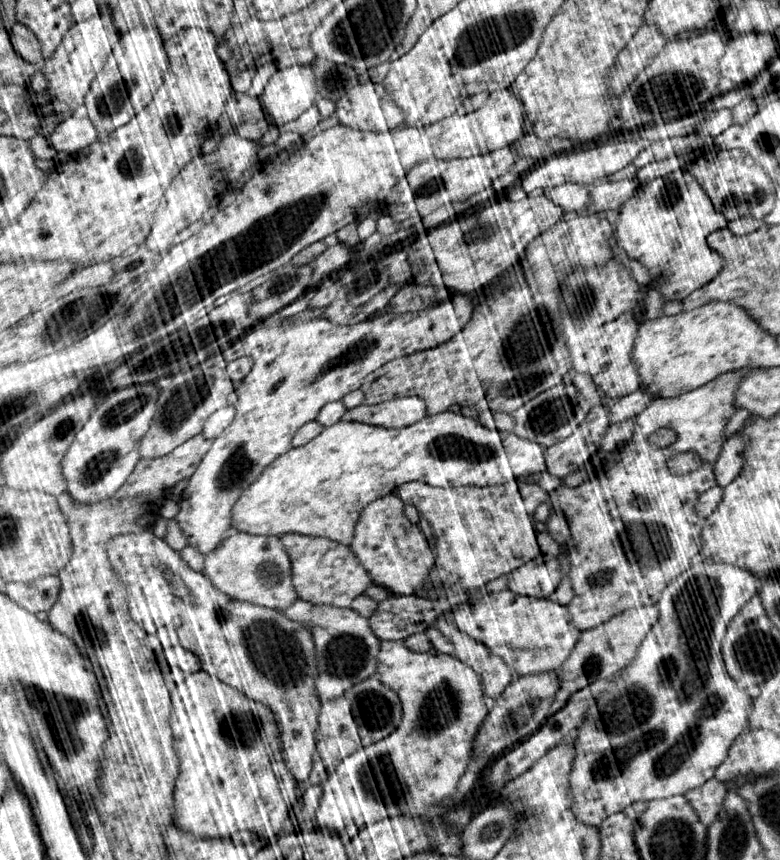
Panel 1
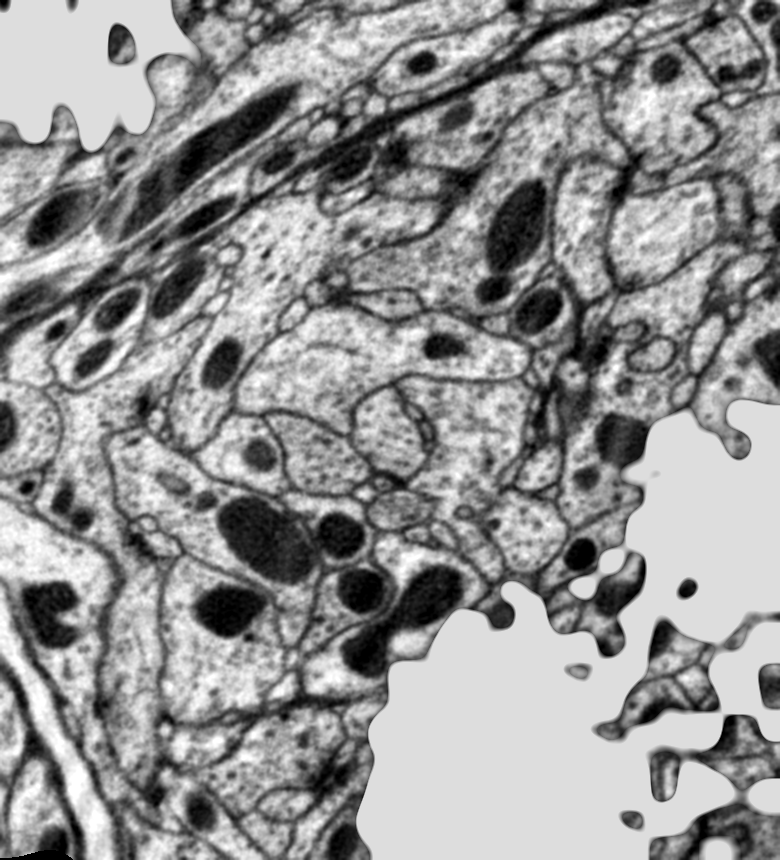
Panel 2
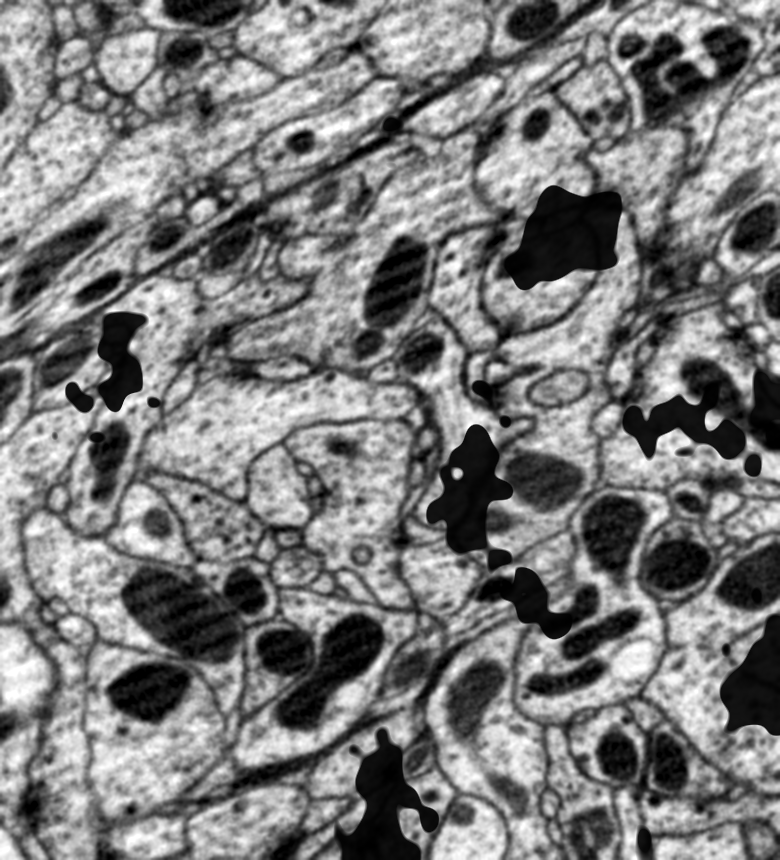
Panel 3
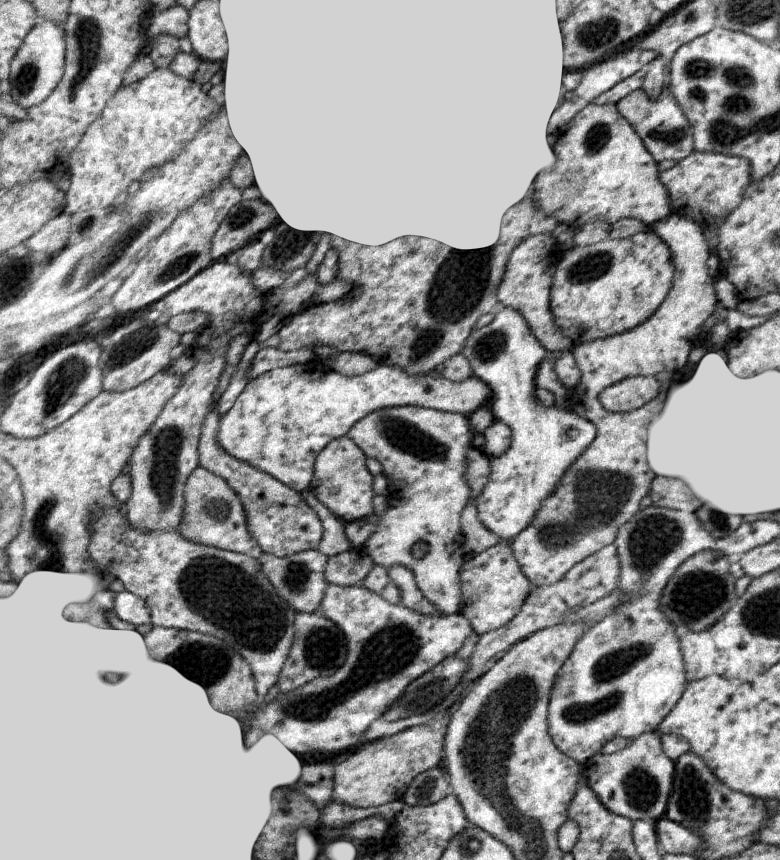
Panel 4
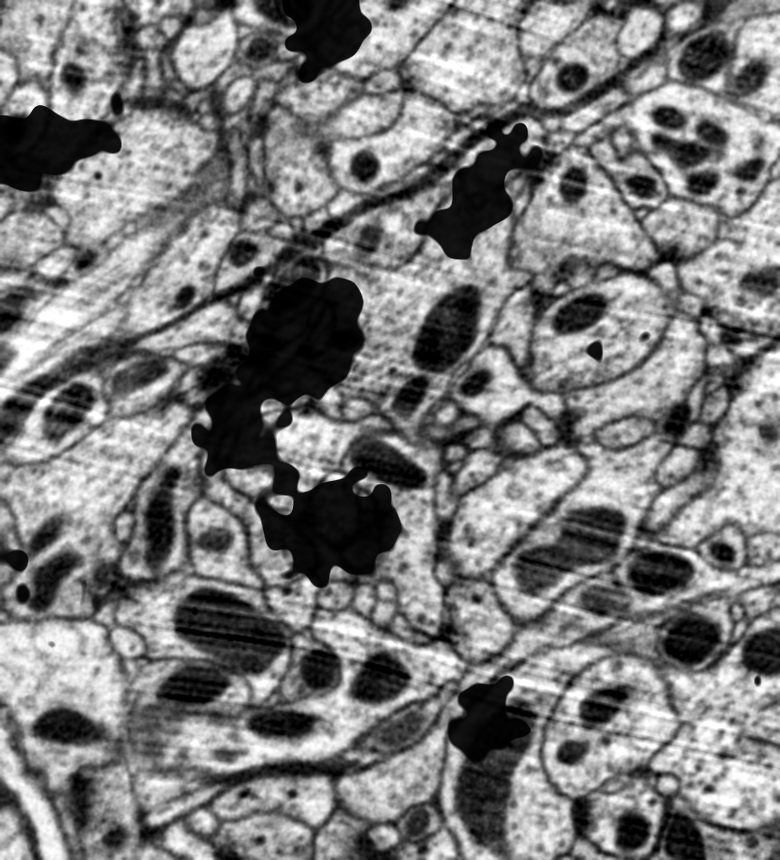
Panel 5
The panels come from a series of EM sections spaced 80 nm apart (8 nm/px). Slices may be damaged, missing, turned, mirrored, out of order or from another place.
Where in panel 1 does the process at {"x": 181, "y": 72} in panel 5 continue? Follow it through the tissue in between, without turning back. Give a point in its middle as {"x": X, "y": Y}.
{"x": 290, "y": 94}

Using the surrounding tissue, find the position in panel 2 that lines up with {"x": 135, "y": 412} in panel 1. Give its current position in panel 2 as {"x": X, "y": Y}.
{"x": 129, "y": 305}

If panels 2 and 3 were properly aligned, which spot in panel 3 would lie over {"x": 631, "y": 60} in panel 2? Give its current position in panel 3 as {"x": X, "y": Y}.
{"x": 505, "y": 117}

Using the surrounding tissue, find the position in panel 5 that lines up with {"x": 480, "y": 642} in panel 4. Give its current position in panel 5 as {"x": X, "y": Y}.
{"x": 466, "y": 671}

